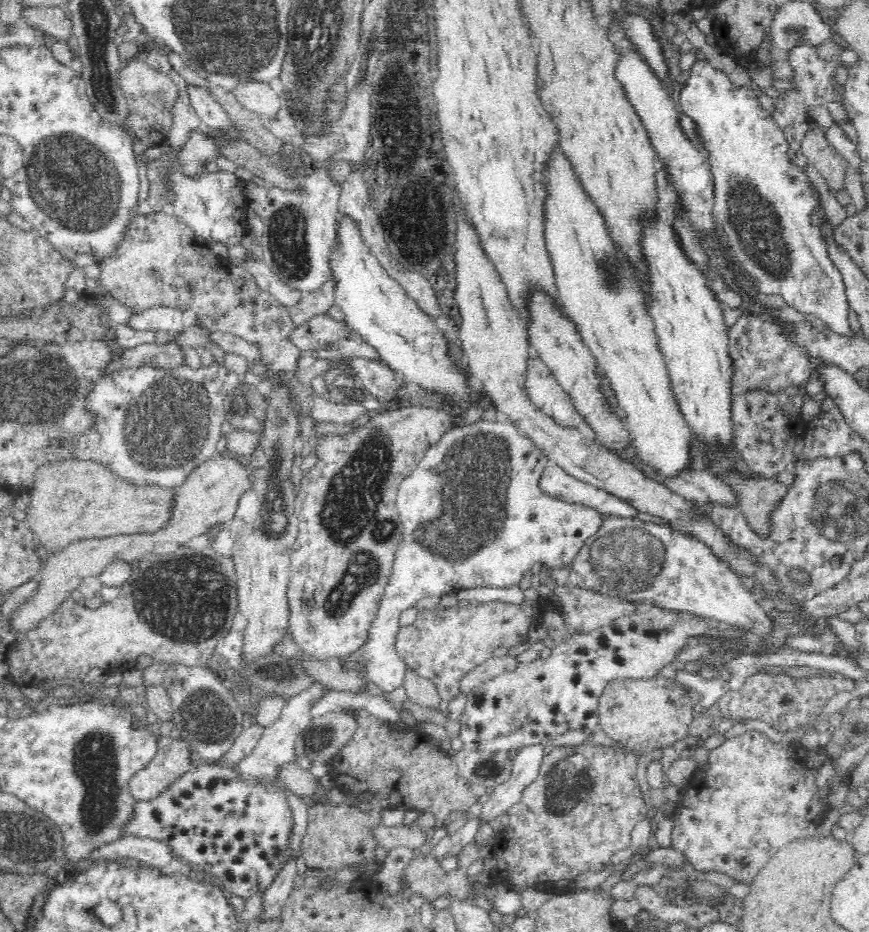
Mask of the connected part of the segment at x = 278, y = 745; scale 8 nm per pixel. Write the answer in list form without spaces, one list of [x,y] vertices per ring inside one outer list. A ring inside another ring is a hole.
[[[316,681],[312,682],[303,692],[298,692],[292,698],[287,698],[278,718],[270,726],[265,727],[256,748],[250,756],[239,762],[238,769],[242,770],[242,773],[250,774],[252,778],[262,775],[264,778],[270,778],[270,780],[277,782],[276,766],[295,760],[294,745],[296,738],[310,725],[308,711],[316,702],[324,698],[324,690],[328,692],[331,689]]]

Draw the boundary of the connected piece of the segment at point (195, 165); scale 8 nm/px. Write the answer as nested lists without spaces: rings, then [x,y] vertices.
[[[202,128],[200,131],[193,135],[189,144],[179,157],[178,166],[182,167],[182,171],[190,172],[191,174],[200,174],[203,171],[201,165],[203,161],[213,160],[219,153],[214,147],[212,142],[207,136],[203,134]]]

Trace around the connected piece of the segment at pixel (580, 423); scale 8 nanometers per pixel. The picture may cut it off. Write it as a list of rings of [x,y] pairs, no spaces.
[[[538,356],[527,358],[526,388],[530,400],[543,414],[562,428],[588,431],[589,418],[574,403],[569,391],[562,387],[550,367]]]

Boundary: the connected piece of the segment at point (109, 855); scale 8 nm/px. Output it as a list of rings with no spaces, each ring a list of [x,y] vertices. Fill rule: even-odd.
[[[120,836],[112,842],[94,848],[86,858],[93,861],[101,858],[113,861],[134,858],[141,865],[163,867],[172,861],[173,854],[170,852],[170,846],[164,842],[136,836]]]

